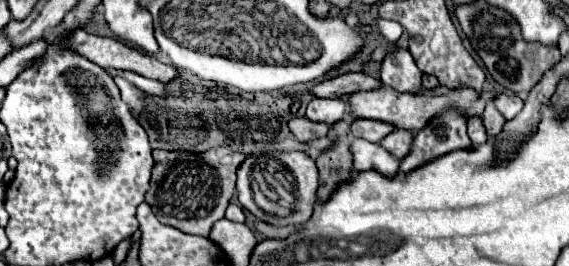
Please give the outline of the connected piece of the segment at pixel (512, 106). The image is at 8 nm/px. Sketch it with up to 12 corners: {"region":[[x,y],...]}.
{"region":[[498,94],[494,106],[506,120],[522,110],[520,96]]}

